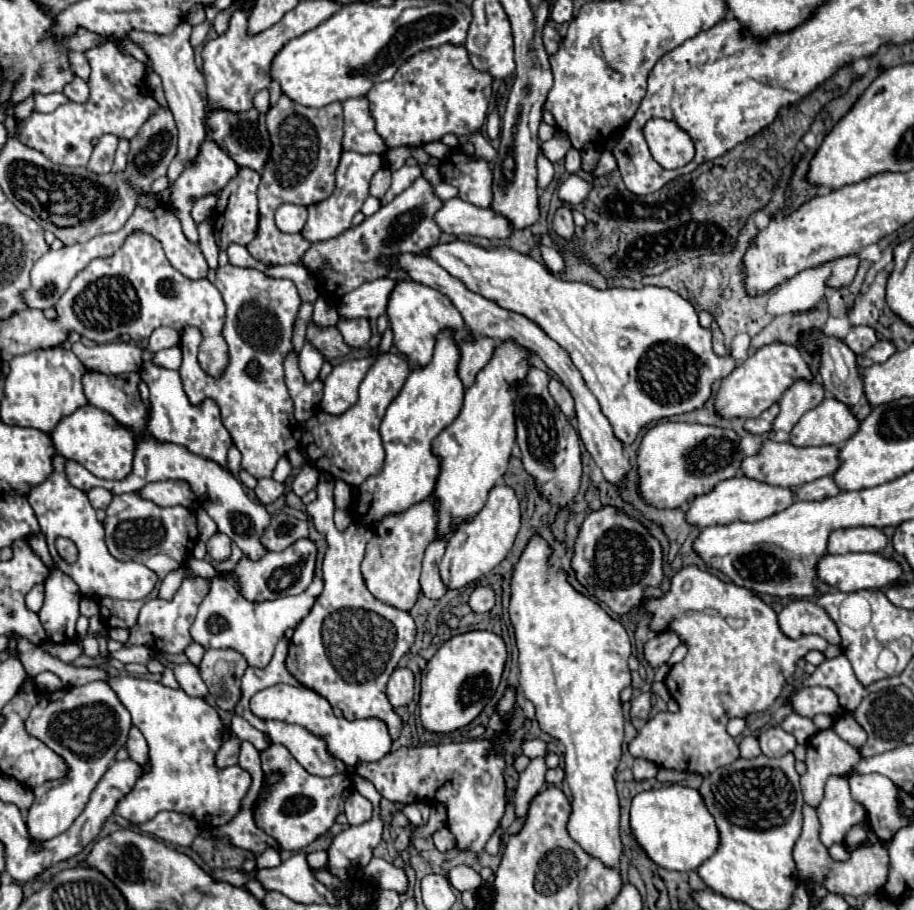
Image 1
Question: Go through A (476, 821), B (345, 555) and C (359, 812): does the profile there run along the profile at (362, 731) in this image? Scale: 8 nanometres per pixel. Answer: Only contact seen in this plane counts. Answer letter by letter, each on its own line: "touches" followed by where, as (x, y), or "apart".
A: touches (370, 761)
B: touches (371, 718)
C: apart

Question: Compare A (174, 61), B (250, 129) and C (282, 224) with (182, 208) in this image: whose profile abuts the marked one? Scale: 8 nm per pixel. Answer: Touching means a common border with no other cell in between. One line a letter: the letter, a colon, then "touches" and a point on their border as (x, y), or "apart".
A: touches (193, 160)
B: touches (223, 152)
C: apart

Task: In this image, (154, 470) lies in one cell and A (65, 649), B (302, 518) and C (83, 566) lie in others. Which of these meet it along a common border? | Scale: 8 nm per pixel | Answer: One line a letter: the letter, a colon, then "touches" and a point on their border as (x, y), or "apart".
A: apart
B: touches (263, 532)
C: touches (70, 481)

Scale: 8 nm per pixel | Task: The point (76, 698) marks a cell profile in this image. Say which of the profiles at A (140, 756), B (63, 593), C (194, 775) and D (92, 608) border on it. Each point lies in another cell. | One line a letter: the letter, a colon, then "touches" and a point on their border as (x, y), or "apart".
A: touches (128, 736)
B: apart
C: touches (122, 702)
D: apart

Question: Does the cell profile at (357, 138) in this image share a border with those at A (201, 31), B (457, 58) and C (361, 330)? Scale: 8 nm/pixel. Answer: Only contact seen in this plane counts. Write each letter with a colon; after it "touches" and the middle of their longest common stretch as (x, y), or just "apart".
A: apart
B: touches (374, 123)
C: apart

